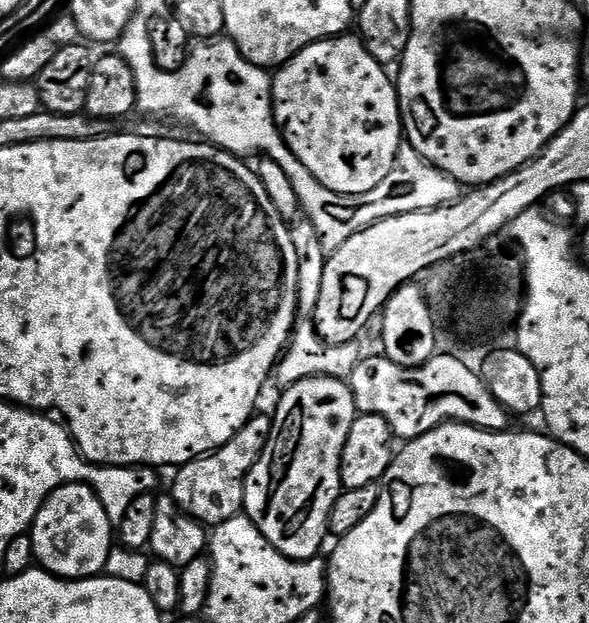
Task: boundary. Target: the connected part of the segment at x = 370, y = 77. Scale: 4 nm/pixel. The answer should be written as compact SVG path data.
M348 37L323 38L320 42L302 48L302 52L298 52L289 62L279 67L272 74L272 111L276 127L280 129L280 135L286 140L290 152L294 152L294 156L298 156L298 160L302 160L302 164L306 168L310 168L310 172L319 182L326 184L326 188L339 194L361 194L362 192L370 192L370 188L375 188L390 172L390 167L394 164L394 156L398 156L398 148L402 144L402 123L395 81L390 77L390 74L388 78L387 72L384 71L387 69L381 62L374 60L374 56L370 56L370 52L359 37Z

